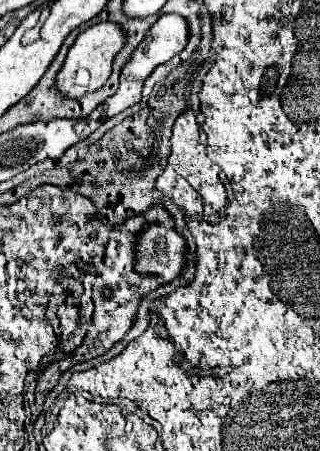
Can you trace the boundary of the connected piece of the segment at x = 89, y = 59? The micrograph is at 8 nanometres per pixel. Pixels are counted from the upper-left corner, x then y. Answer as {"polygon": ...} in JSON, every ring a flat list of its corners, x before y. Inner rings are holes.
{"polygon":[[104,21,104,23,98,23,98,25,92,25,88,27,86,31,82,31,76,39,76,43,70,47,68,51,68,57,64,61,64,67,60,69,58,77,56,77,56,87,58,91,64,95,64,97,82,97,84,93,90,93,90,91,98,91,110,77,112,73,112,61,114,61,114,55,118,55,118,51,122,51,122,47,126,45,126,33,122,31,122,25,118,23,112,23,112,21],[78,69,88,69,90,71,90,83,88,87,78,87,74,83,74,77,76,77,76,71]]}

